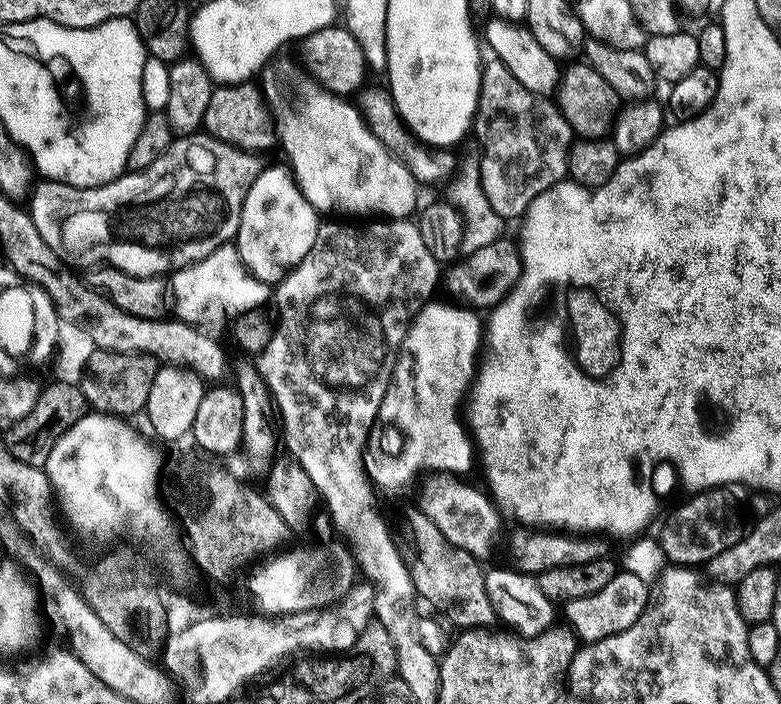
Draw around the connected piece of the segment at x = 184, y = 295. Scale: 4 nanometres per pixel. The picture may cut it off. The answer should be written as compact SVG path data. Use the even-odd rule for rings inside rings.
M229 242L218 246L198 263L185 268L177 268L170 276L170 294L174 299L174 312L185 324L199 325L204 311L212 303L221 304L231 314L239 314L246 310L264 308L270 300L270 288L267 283L252 276L239 256L235 243Z

